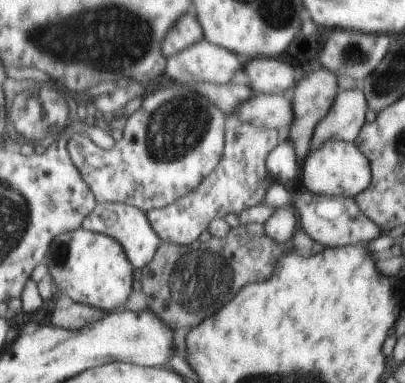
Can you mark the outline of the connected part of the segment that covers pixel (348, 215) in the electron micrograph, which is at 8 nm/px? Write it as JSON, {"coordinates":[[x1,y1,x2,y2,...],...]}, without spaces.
{"coordinates":[[291,190,291,206,298,213,298,223,302,232,311,237,312,242,323,248,344,247,354,243,369,243,381,235,378,225,364,217,354,198,338,195,312,194,308,191]]}

